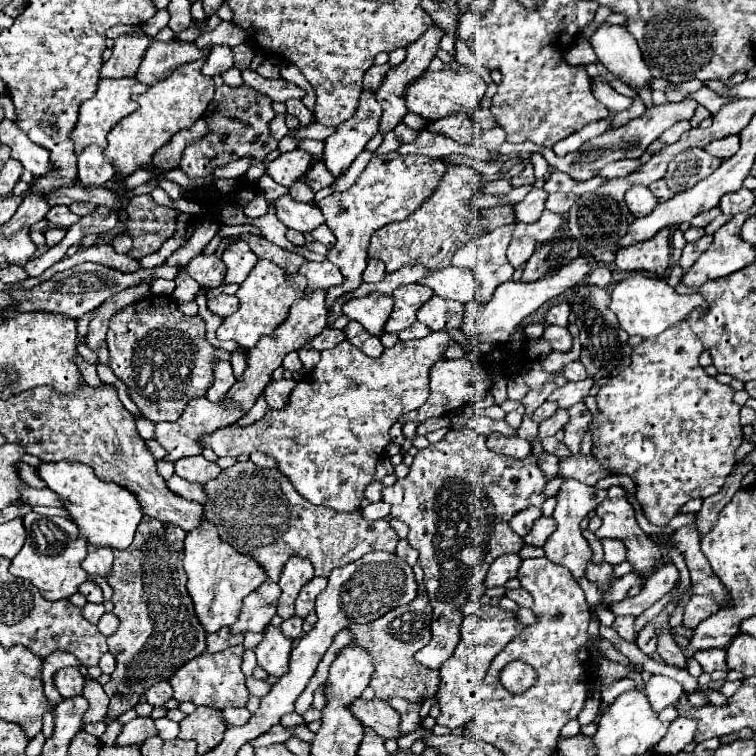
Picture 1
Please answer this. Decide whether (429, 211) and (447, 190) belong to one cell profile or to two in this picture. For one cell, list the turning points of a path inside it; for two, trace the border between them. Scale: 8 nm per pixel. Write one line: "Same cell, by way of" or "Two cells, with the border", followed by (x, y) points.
Same cell, by way of (443, 204)

